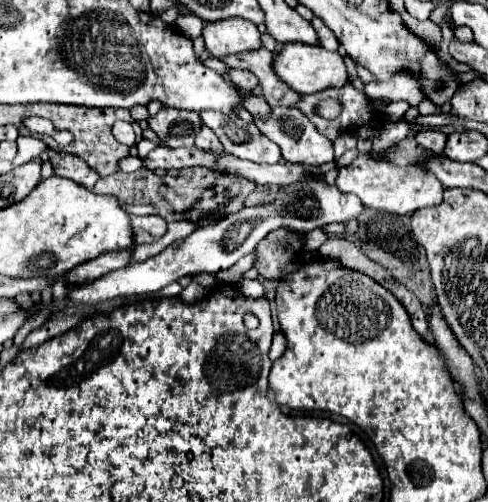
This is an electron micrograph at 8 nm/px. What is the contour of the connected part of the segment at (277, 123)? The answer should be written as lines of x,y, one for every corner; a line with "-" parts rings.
272,107
270,115
266,117
254,117
256,127
274,143
280,145
282,155
288,163
302,163
310,167
320,167
334,159
332,141
318,133
318,129
310,123
310,119
296,107

